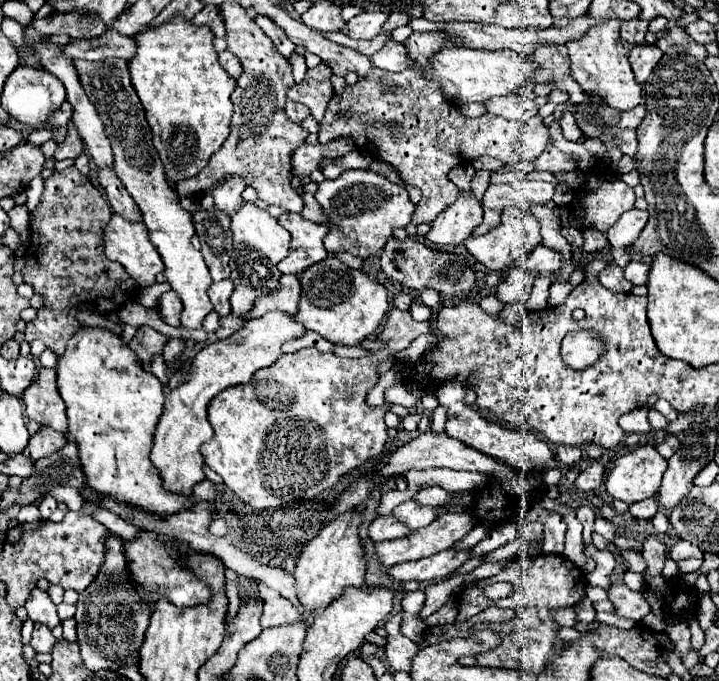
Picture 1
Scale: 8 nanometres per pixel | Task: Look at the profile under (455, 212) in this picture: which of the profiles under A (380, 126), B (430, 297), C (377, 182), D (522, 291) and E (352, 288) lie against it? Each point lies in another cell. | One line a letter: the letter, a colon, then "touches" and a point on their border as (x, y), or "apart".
A: touches (446, 206)
B: apart
C: apart
D: apart
E: apart

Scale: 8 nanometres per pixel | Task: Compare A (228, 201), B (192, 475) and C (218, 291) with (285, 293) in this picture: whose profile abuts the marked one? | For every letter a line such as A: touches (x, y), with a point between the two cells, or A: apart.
A: apart
B: touches (272, 310)
C: apart

